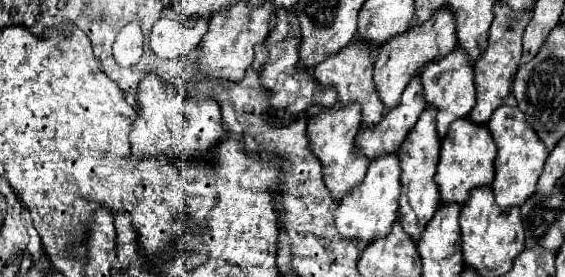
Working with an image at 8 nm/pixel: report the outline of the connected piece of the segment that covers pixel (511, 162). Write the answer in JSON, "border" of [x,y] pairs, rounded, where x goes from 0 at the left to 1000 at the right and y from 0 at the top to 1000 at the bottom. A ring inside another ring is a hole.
{"border":[[[883,383],[869,433],[865,462],[873,484],[873,505],[880,520],[880,570],[876,570],[876,657],[873,693],[876,722],[887,751],[904,751],[904,744],[922,744],[950,679],[950,650],[961,621],[961,592],[968,578],[968,534],[961,513],[954,513],[954,491],[940,455],[933,448],[926,404],[908,383]]]}

